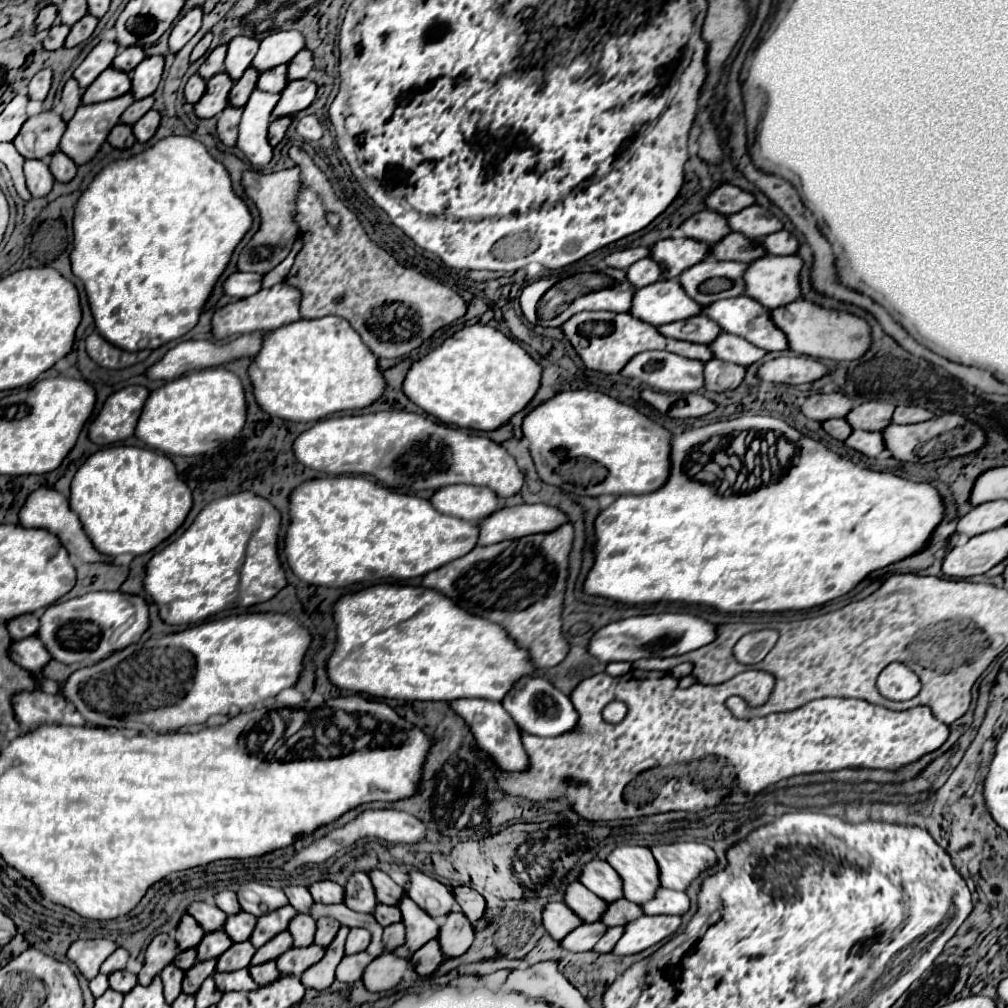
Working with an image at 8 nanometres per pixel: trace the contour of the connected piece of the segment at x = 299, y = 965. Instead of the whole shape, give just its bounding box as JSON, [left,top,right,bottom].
[276,943,324,977]

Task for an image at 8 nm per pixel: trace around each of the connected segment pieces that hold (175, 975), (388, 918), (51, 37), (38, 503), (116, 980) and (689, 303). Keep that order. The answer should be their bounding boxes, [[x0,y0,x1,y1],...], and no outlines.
[[160,965,184,1003],[374,903,402,927],[42,25,70,51],[18,487,106,563],[108,969,136,993],[630,279,702,327]]

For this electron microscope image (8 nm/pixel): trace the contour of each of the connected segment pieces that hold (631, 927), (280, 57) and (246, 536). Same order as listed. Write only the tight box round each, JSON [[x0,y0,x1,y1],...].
[[612,915,680,955],[252,31,304,71],[144,491,286,625]]

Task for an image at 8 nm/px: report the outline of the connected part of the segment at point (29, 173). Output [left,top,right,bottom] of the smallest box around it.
[24,159,54,197]

